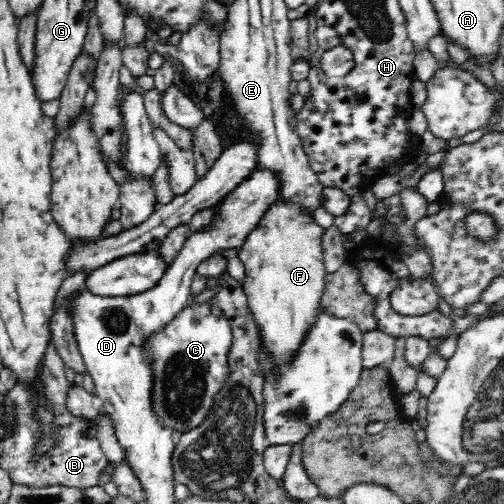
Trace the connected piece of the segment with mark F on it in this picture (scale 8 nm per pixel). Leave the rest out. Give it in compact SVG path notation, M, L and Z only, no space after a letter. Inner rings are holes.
M280 198L266 210L256 228L248 233L244 245L239 248L240 261L244 263L245 268L242 283L247 296L247 306L256 317L258 324L255 327L261 330L263 342L281 362L290 360L294 356L296 348L300 348L300 342L306 336L306 330L315 324L328 274L323 263L324 241L322 237L325 230L324 227L316 224L312 211L306 210L306 207L298 203L282 201Z

